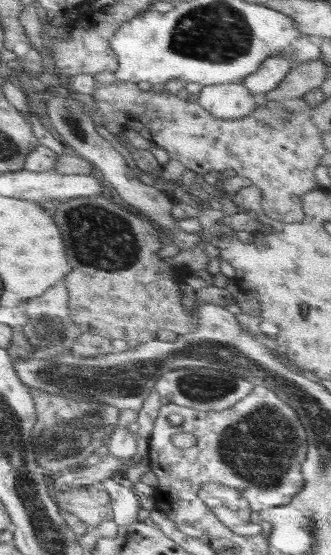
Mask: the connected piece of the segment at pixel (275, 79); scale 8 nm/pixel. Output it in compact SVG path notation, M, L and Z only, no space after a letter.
M276 53L261 62L259 68L243 80L250 96L266 94L278 88L278 84L291 71L292 61L288 55Z

